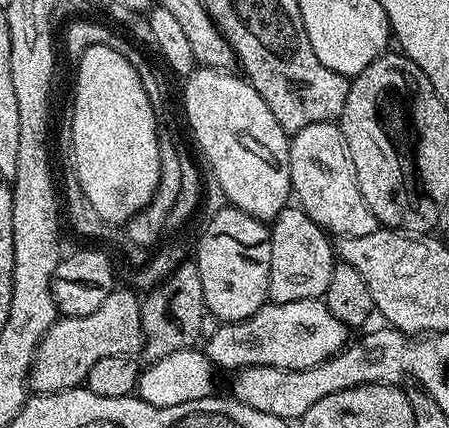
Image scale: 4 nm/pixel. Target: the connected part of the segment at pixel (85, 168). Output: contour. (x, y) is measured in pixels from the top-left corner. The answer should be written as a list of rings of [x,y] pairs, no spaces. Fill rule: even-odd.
[[[102,46],[88,48],[76,61],[76,68],[78,79],[74,82],[74,115],[70,118],[70,146],[74,149],[72,171],[97,218],[106,224],[125,224],[141,214],[158,191],[162,169],[158,151],[160,125],[154,119],[156,106],[148,92],[144,92],[144,84],[136,68],[121,49]]]

